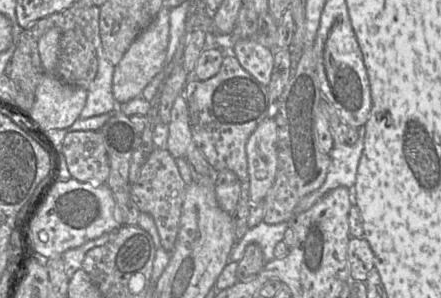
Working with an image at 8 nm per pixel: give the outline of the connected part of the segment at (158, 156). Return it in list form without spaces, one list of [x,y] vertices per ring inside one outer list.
[[[155,148],[142,165],[137,181],[131,184],[130,193],[141,213],[149,214],[155,224],[160,242],[167,252],[175,247],[186,187],[175,158],[167,149]]]

